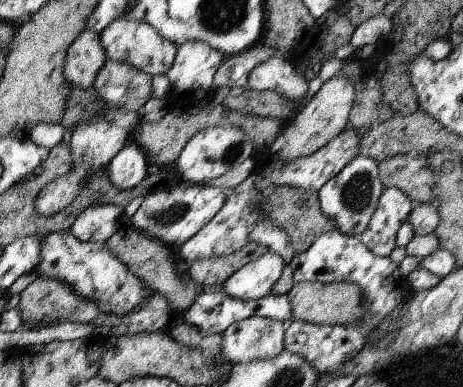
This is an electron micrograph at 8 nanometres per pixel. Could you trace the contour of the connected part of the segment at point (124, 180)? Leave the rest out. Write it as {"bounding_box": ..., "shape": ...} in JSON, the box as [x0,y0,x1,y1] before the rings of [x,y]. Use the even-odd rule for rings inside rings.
{"bounding_box":[107,142,153,190],"shape":[[[127,142],[107,165],[111,184],[119,190],[131,190],[153,169],[147,155],[137,144]]]}

